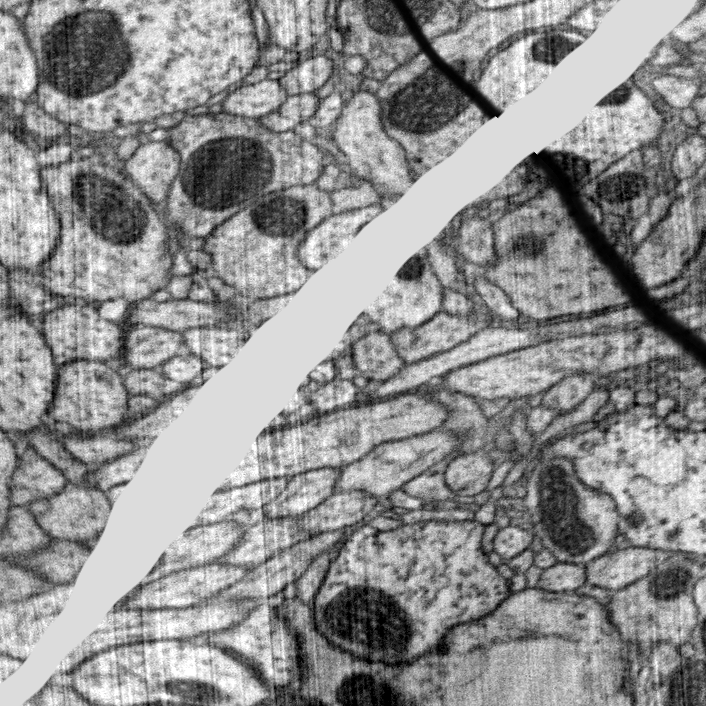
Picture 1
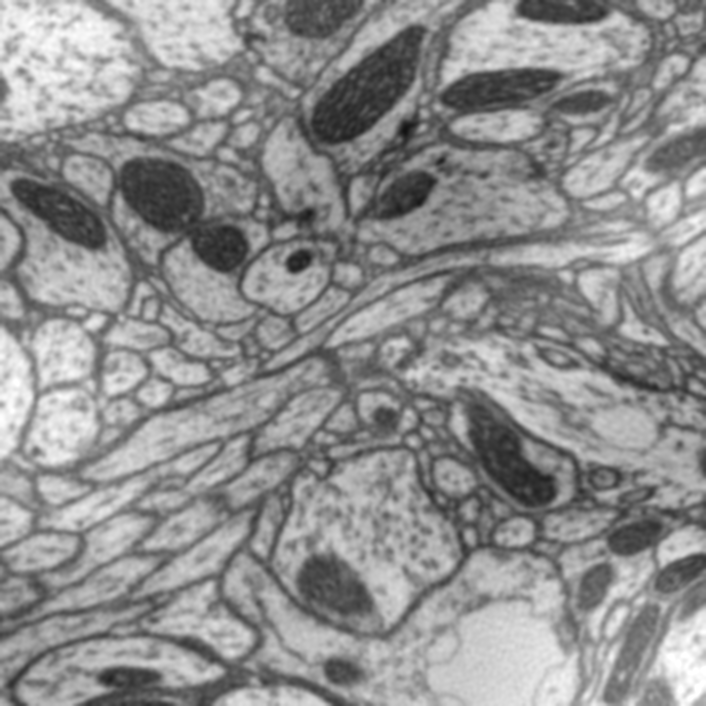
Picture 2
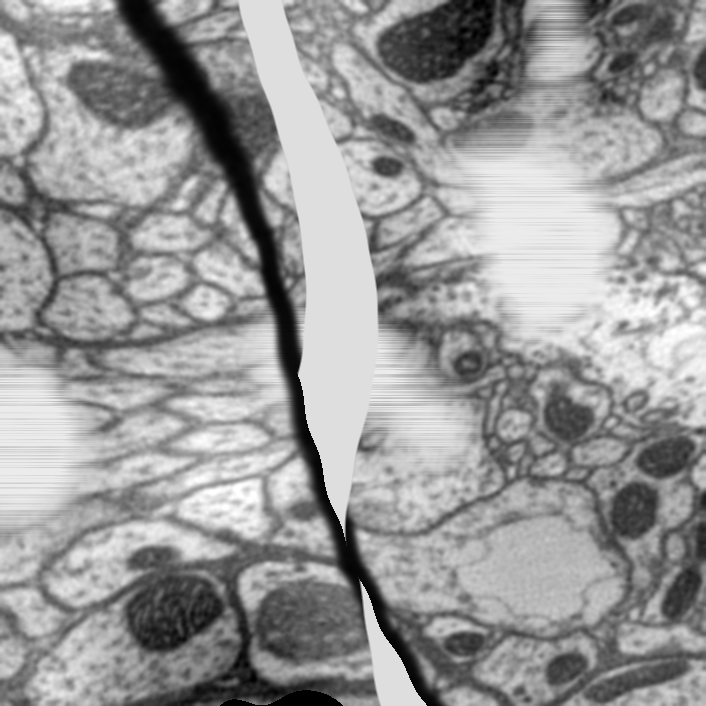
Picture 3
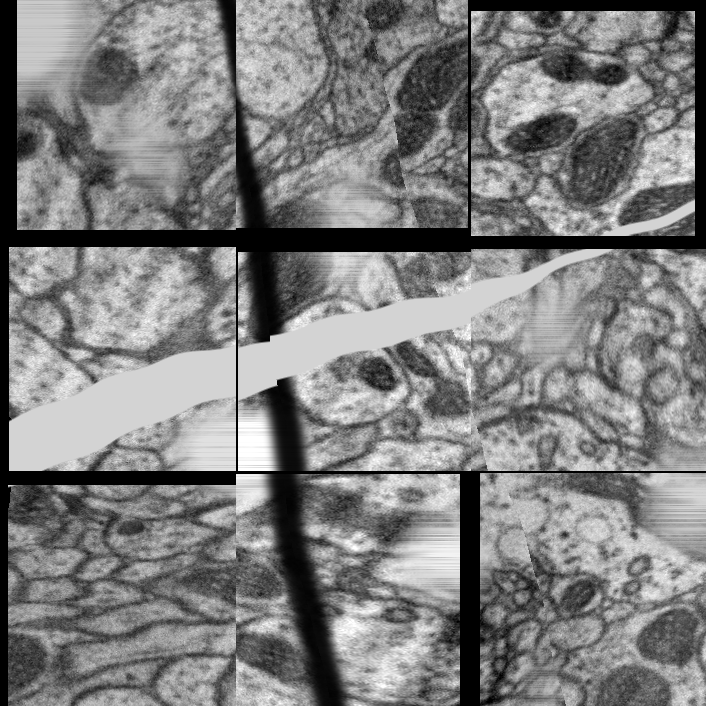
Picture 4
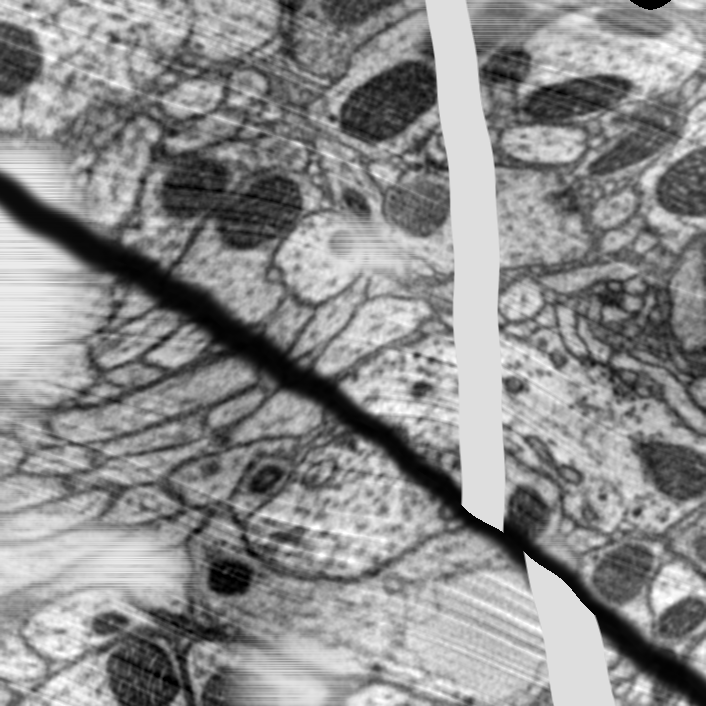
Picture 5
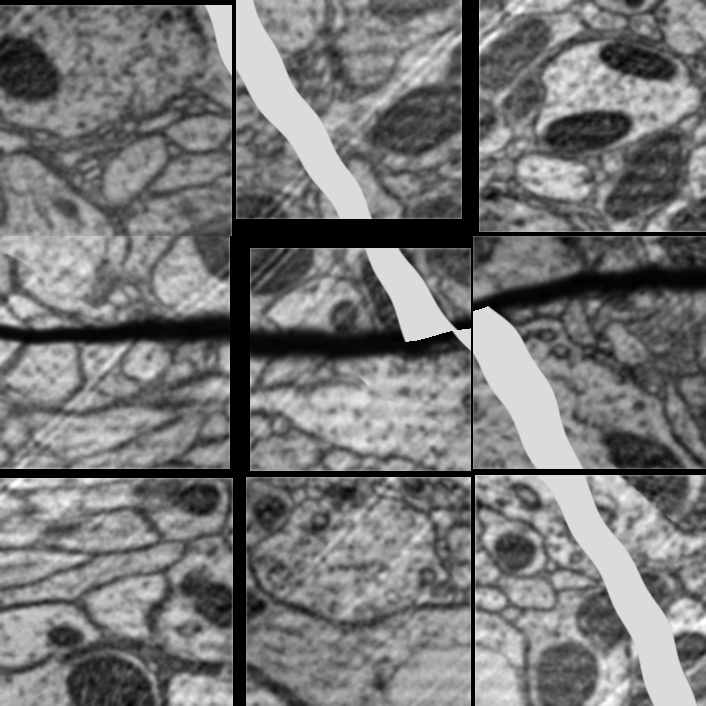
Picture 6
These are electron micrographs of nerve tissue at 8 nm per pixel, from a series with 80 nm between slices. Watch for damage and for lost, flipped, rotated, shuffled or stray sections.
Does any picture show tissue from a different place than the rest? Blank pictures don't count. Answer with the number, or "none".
none

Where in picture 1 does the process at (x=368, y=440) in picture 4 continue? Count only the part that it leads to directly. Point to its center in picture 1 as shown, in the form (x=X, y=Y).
(x=444, y=331)

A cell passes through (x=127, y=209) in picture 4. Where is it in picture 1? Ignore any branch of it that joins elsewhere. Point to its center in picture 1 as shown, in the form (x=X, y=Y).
(x=112, y=248)

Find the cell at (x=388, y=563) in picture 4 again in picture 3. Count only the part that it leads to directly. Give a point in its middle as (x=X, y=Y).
(x=459, y=358)

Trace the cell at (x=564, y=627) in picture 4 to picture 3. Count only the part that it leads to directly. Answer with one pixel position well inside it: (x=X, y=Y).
(x=598, y=452)

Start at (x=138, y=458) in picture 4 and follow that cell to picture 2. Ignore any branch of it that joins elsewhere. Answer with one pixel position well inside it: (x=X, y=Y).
(x=63, y=430)

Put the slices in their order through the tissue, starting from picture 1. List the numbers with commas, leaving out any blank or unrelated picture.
1, 2, 3, 5, 6, 4

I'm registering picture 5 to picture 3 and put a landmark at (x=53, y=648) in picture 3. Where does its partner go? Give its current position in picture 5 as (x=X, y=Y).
(x=42, y=691)

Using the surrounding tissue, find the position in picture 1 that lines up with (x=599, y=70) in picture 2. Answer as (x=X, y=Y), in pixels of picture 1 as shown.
(x=627, y=153)

